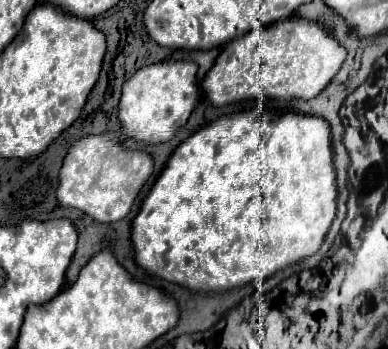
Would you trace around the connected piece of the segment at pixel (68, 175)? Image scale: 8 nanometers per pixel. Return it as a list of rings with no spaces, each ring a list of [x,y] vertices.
[[[108,134],[84,136],[76,140],[64,156],[58,174],[56,198],[60,206],[78,208],[96,222],[116,222],[130,212],[130,206],[142,184],[152,174],[152,166],[154,160],[148,152],[126,150]]]

